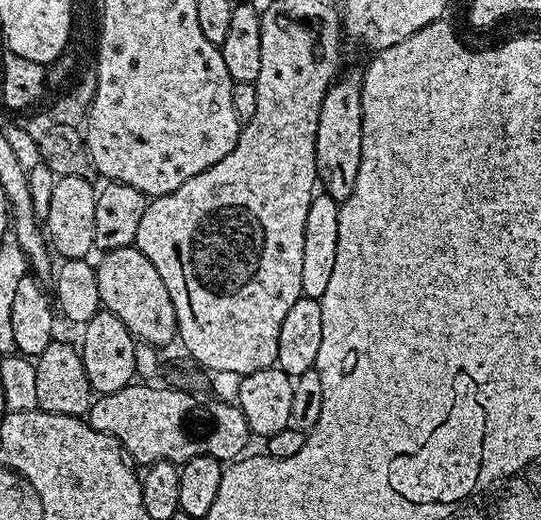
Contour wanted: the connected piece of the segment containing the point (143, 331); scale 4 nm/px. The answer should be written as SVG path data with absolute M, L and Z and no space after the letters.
M135 247L109 249L101 257L94 265L101 306L118 315L137 342L163 347L171 337L173 340L177 336L174 303L170 303L170 291L166 291L154 263Z

